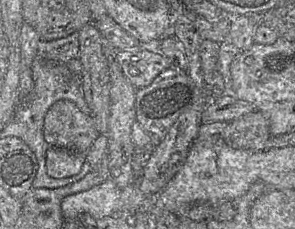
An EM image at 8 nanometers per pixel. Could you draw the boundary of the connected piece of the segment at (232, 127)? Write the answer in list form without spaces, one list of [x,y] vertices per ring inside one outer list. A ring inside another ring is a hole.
[[[255,109],[228,122],[222,132],[222,139],[227,145],[241,150],[264,150],[270,137],[267,118]]]

